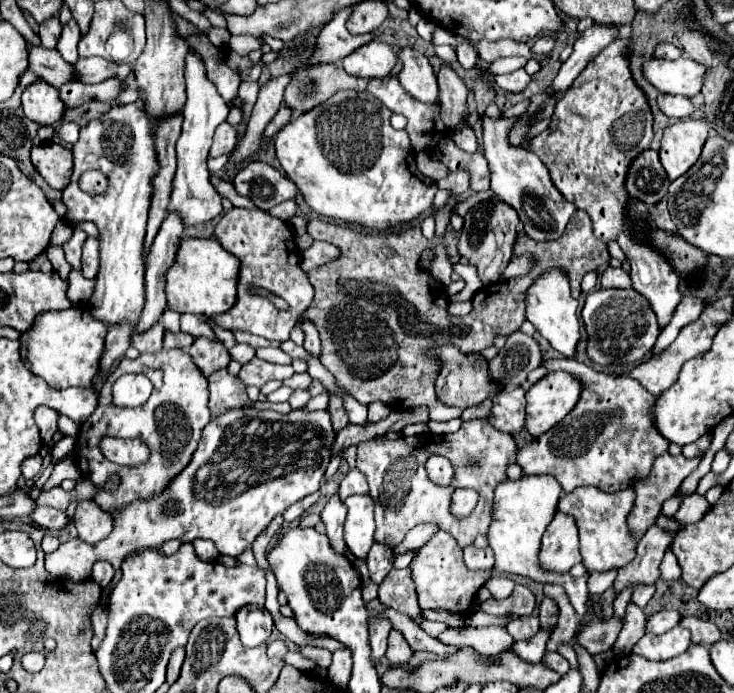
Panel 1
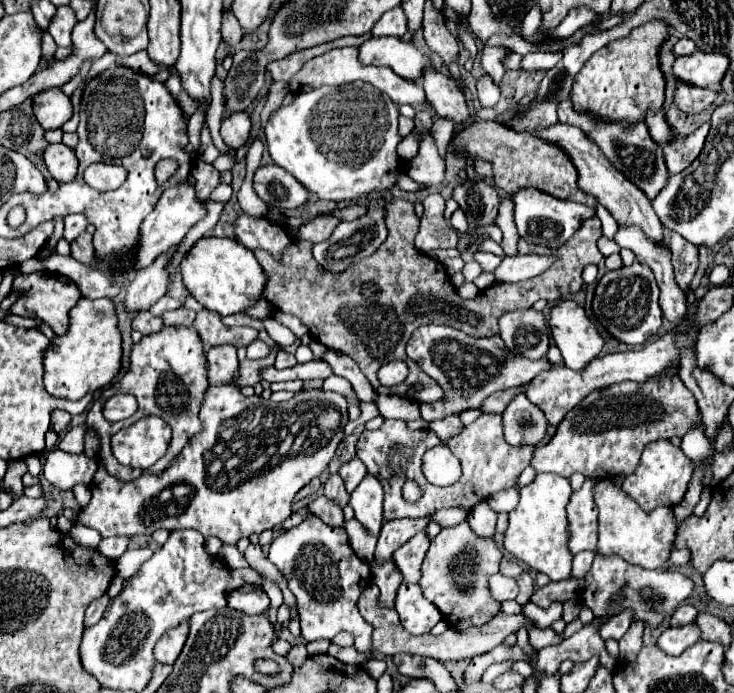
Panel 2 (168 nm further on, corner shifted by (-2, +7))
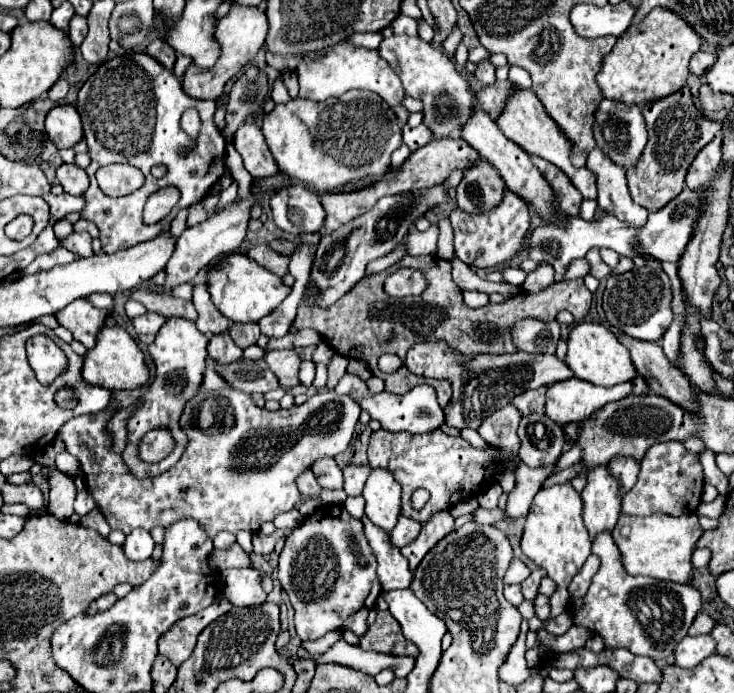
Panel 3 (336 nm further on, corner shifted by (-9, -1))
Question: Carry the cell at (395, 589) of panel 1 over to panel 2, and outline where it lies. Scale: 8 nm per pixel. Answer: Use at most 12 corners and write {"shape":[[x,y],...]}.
{"shape":[[424,532],[394,552],[394,564],[416,584],[430,538]]}

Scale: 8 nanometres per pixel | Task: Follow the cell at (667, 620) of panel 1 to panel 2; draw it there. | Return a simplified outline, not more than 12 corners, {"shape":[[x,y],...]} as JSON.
{"shape":[[682,604],[670,618],[670,626],[694,622],[694,606]]}

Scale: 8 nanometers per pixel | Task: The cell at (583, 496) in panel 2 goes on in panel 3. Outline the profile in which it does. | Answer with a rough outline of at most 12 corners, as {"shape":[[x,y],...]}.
{"shape":[[593,468],[581,492],[585,526],[595,538],[621,514],[619,480]]}

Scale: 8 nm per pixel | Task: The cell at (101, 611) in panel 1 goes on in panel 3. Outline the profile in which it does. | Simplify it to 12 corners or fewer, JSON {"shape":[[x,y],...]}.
{"shape":[[113,592],[99,596],[87,614],[97,614],[111,608],[117,602]]}

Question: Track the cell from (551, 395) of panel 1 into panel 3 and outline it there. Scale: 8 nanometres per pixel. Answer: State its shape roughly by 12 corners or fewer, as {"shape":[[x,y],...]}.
{"shape":[[579,378],[547,388],[557,424],[589,418],[625,398],[633,382],[601,388]]}

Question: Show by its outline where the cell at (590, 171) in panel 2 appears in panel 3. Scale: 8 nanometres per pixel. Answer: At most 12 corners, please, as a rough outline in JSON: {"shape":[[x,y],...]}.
{"shape":[[511,84],[495,120],[527,154],[559,166],[583,198],[595,174],[569,160],[571,142],[533,90]]}

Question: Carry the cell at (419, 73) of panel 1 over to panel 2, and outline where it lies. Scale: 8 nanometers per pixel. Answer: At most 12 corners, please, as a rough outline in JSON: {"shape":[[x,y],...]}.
{"shape":[[426,68],[422,88],[440,116],[468,118],[464,94],[450,76]]}

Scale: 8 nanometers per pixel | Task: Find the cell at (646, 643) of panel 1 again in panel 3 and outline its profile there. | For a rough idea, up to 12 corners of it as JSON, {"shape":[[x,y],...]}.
{"shape":[[711,634],[687,636],[675,648],[675,664],[695,668],[715,654]]}

